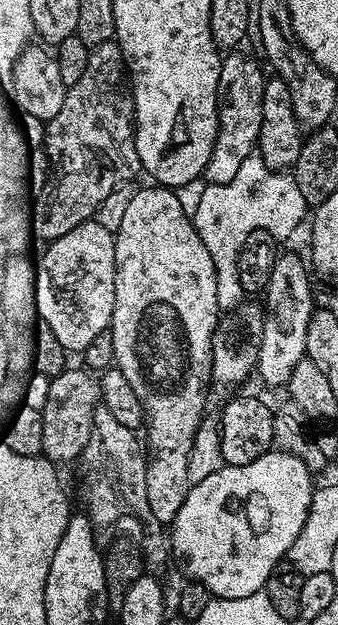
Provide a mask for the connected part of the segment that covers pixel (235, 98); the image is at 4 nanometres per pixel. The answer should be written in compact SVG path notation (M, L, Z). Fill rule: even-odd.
M237 49L226 54L221 60L219 89L217 90L217 136L211 149L211 157L203 172L206 184L226 183L239 173L239 165L254 154L259 137L259 125L263 125L263 89L266 72L261 72L262 64L244 55L244 50Z

